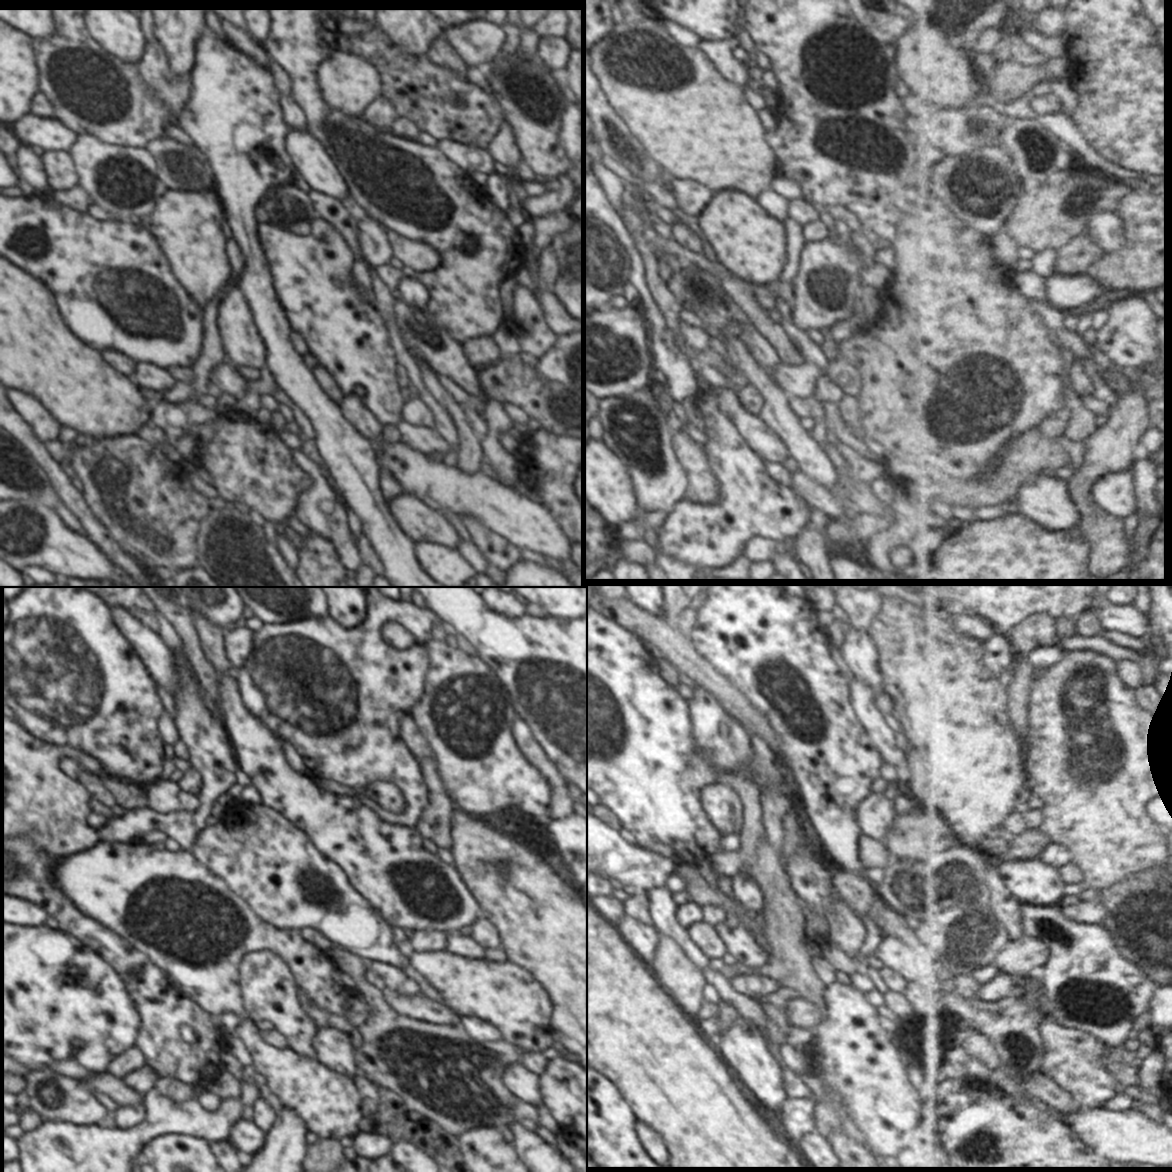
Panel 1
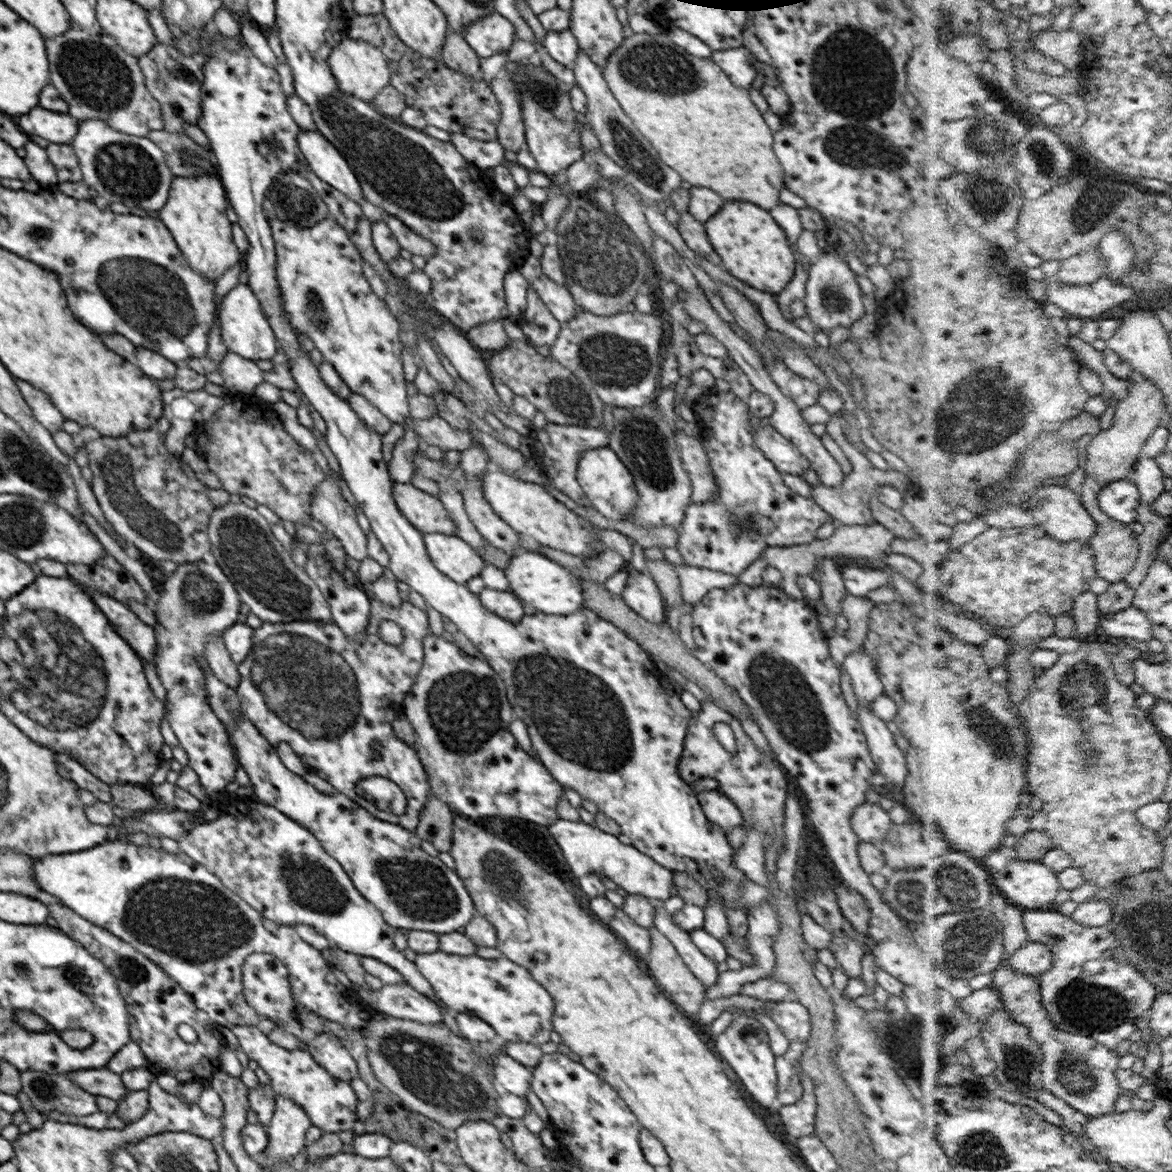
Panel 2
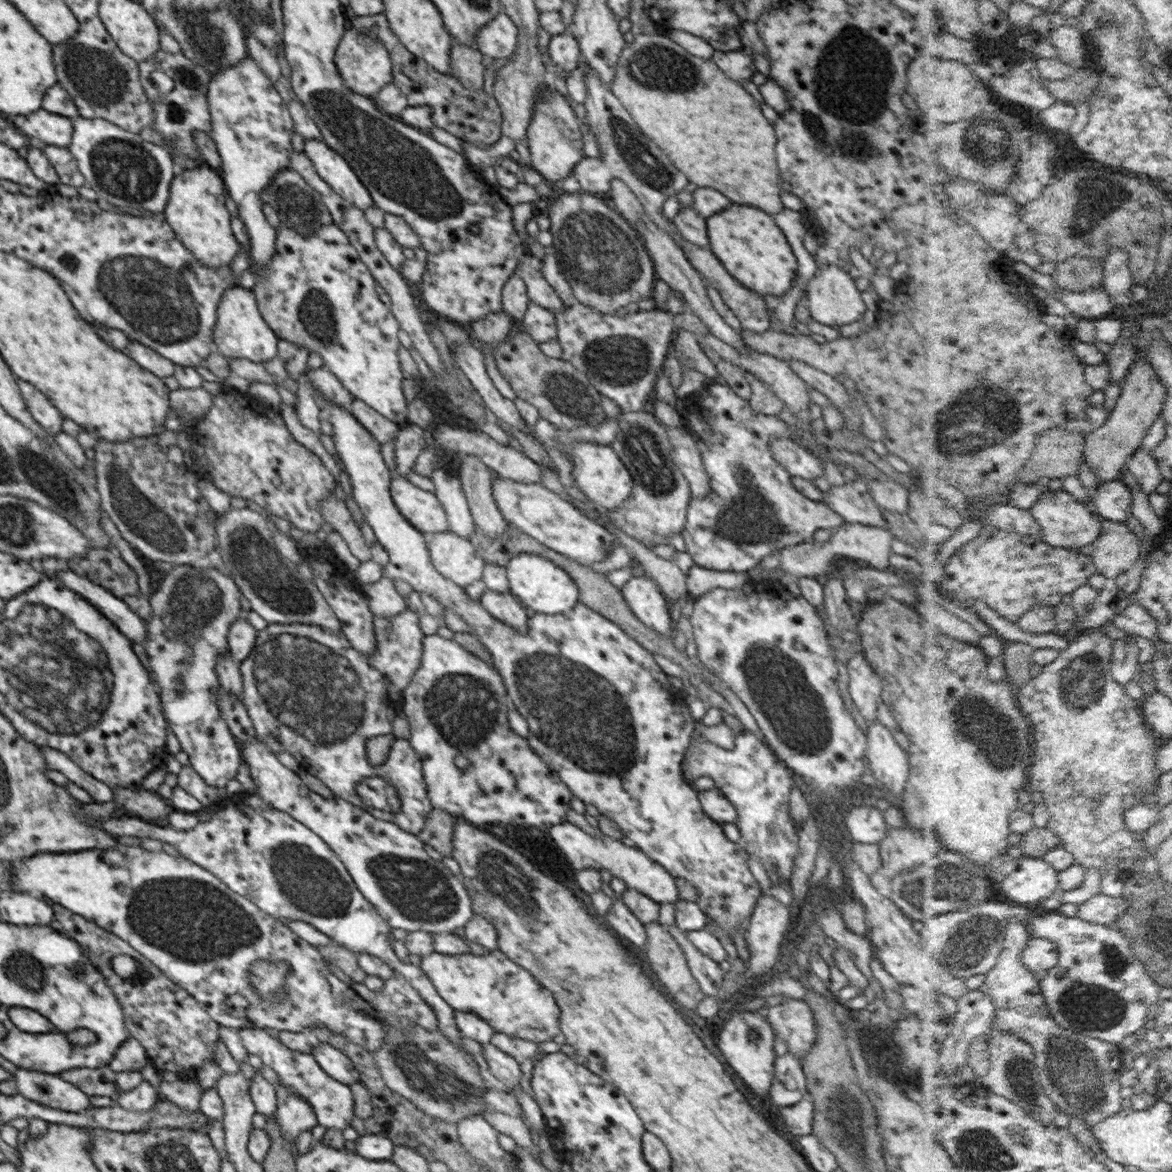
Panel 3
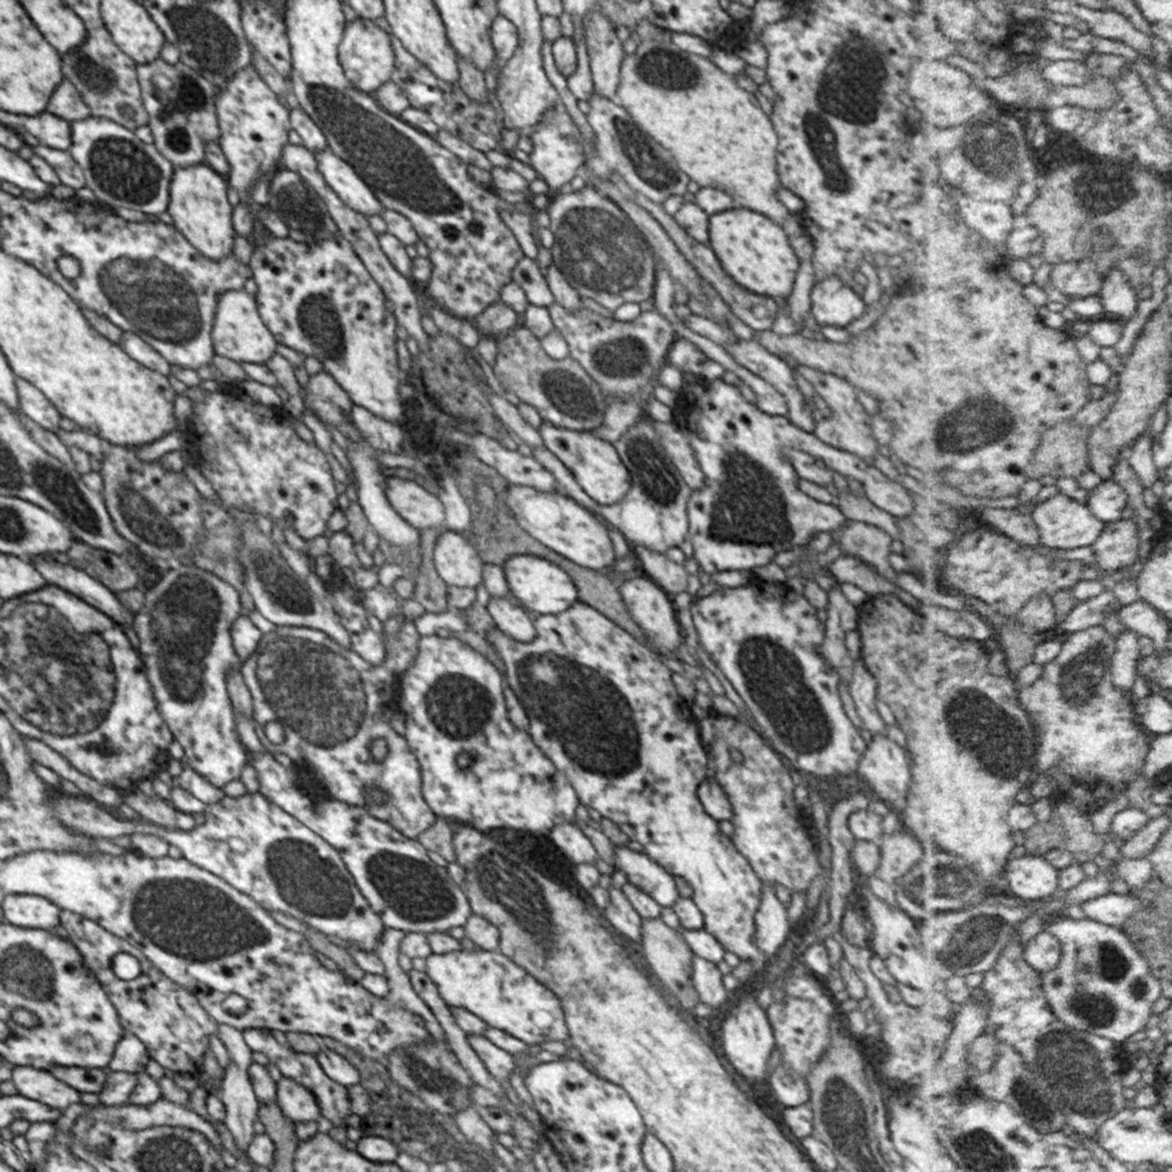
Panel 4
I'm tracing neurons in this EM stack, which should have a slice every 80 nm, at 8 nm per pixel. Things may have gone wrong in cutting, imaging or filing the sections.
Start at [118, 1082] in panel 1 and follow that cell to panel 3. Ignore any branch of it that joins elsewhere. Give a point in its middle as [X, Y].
[96, 1082]

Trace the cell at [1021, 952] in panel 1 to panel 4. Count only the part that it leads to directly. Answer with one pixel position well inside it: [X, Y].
[1045, 952]

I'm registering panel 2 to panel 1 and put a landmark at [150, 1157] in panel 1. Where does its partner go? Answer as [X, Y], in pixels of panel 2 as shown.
[147, 1156]

